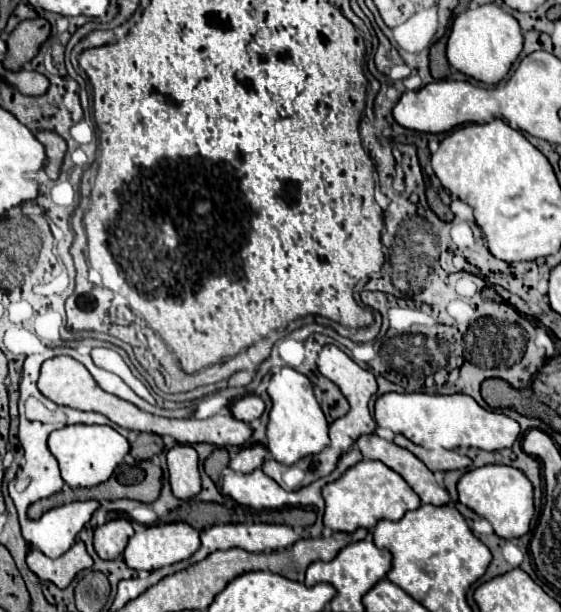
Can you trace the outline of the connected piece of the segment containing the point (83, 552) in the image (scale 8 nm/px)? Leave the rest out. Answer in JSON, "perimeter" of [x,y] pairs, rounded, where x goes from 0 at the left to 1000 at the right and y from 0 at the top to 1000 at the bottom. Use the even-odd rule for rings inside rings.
{"perimeter":[[[137,884],[119,904],[102,913],[87,913],[73,900],[55,897],[48,907],[48,923],[73,949],[91,949],[105,962],[116,962],[141,933],[166,923],[166,913],[159,910],[152,887]]]}

